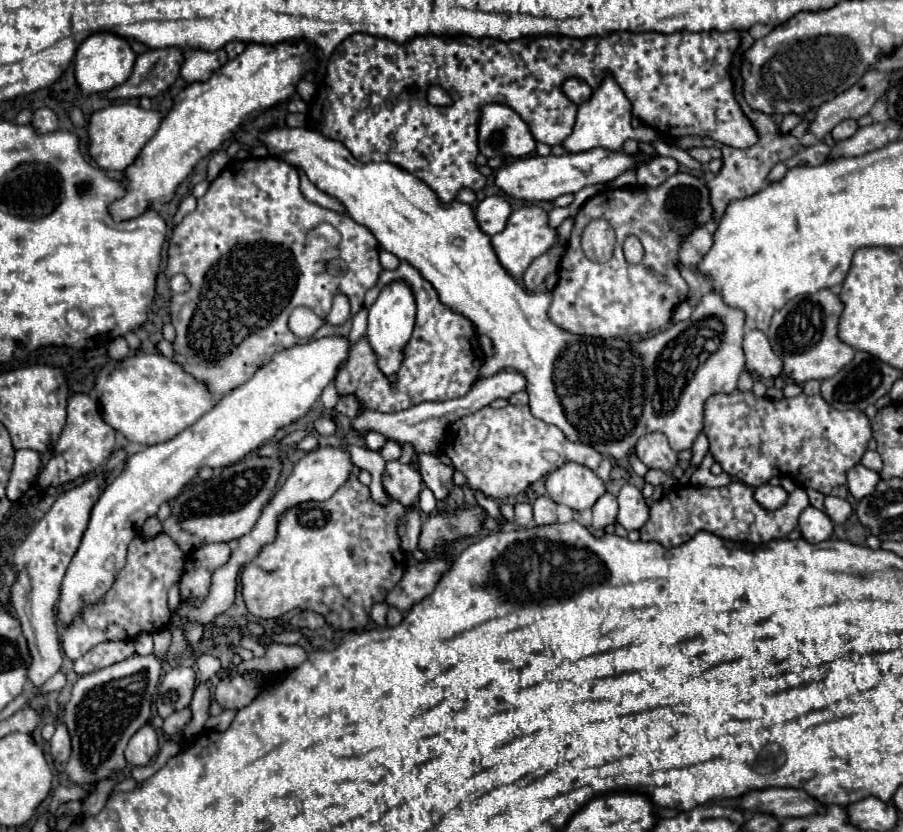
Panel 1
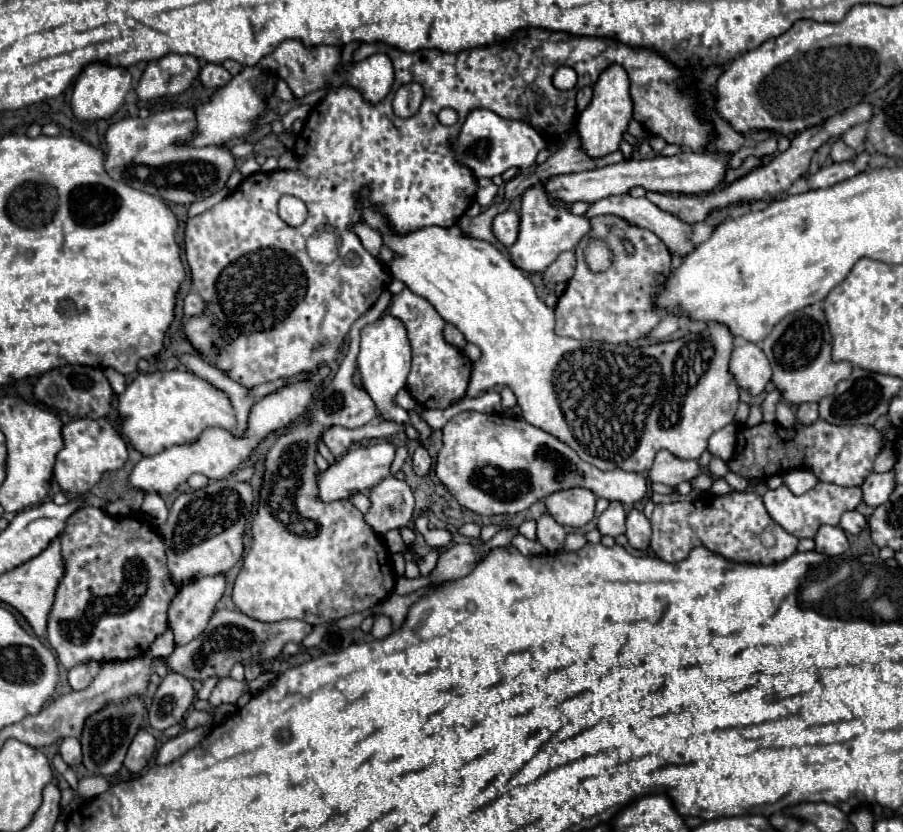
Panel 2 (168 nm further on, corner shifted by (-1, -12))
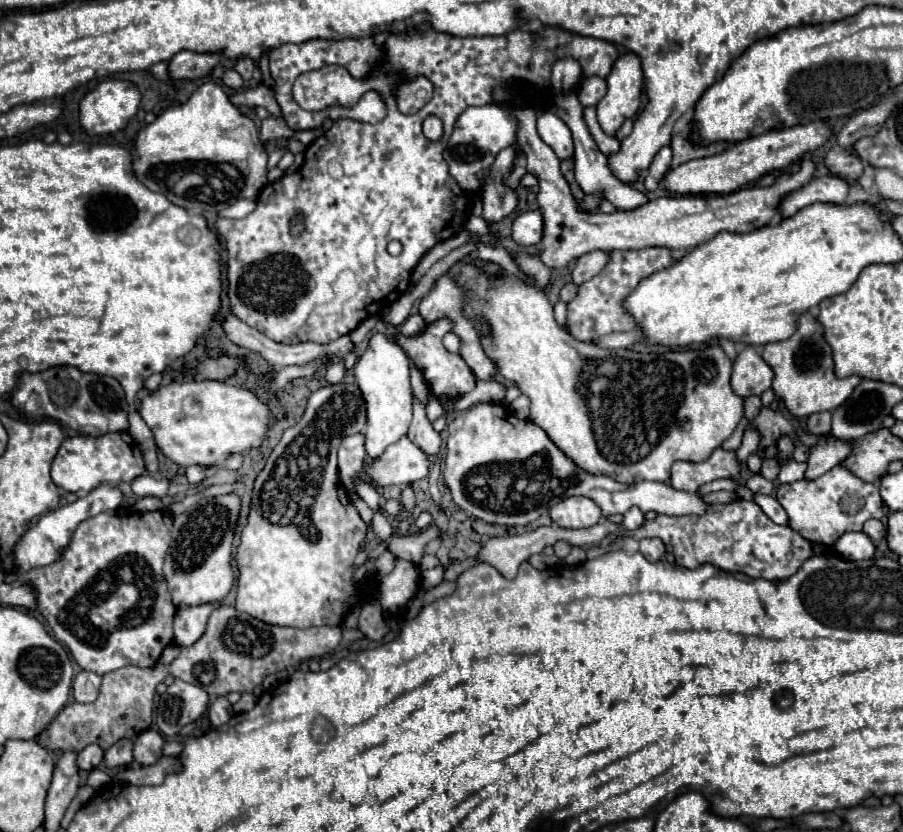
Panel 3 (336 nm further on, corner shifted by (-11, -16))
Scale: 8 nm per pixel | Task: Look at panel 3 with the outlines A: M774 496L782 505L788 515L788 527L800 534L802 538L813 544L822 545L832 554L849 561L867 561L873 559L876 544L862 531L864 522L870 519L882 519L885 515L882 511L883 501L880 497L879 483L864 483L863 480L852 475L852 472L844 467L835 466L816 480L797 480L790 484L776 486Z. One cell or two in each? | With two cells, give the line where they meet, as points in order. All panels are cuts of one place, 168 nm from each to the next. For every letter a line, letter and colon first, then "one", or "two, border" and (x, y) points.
A: two, border (860, 531), (845, 531), (828, 548)

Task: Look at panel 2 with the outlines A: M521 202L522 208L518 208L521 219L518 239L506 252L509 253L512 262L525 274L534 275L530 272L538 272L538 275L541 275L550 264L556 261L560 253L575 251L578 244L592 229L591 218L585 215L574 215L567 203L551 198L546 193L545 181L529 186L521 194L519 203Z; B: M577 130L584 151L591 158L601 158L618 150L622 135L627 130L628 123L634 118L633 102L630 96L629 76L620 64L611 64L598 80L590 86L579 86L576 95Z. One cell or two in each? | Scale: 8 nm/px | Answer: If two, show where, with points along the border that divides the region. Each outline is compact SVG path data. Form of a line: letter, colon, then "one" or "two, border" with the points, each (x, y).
A: one
B: two, border (593, 87), (591, 99), (578, 114)

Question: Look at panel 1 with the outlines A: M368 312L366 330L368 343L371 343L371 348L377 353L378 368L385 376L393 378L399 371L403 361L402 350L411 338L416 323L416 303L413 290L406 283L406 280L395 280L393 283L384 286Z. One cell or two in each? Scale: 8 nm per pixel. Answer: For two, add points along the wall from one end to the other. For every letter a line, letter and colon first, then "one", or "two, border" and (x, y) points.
A: one

